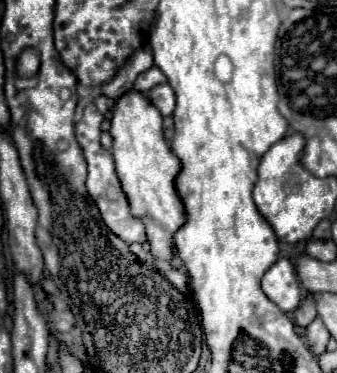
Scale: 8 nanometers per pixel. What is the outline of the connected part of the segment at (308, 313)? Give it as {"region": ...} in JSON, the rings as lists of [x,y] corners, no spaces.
{"region":[[[312,294],[302,302],[302,306],[294,312],[294,322],[300,326],[300,328],[306,328],[312,320],[316,318],[316,306],[314,306],[314,298]]]}

